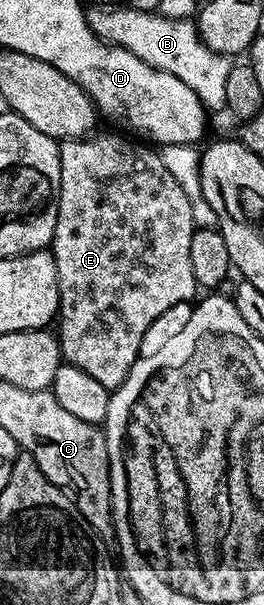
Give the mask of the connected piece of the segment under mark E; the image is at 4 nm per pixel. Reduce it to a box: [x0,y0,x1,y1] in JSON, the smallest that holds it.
[50,133,198,389]

